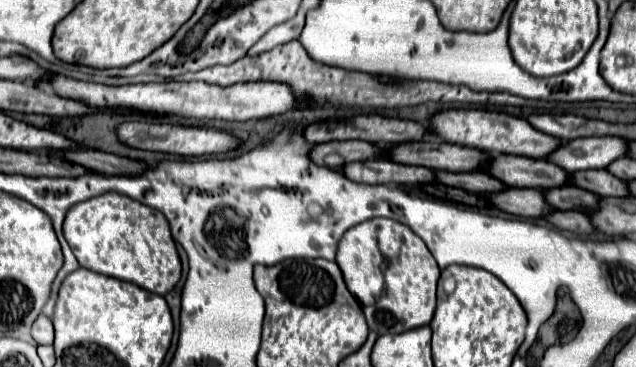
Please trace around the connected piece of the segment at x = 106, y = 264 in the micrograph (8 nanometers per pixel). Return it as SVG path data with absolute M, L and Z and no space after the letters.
M108 192L76 204L66 216L64 236L82 268L134 282L148 292L164 296L182 276L182 262L164 214L128 196Z

